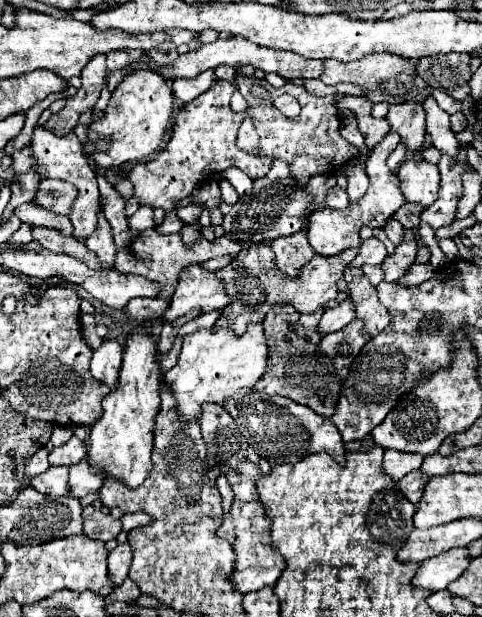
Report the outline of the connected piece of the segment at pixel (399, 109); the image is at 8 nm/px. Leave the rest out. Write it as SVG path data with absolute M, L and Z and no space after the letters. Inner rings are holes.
M422 102L396 104L388 108L388 122L392 130L402 136L402 142L408 146L408 154L418 154L422 150L426 134L426 112Z

